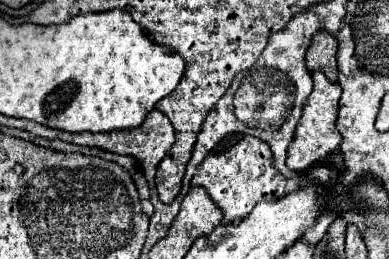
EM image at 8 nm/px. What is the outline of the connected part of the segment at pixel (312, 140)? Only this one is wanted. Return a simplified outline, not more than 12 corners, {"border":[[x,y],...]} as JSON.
{"border":[[313,72],[313,92],[287,168],[309,170],[341,144],[339,84]]}

